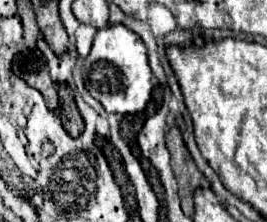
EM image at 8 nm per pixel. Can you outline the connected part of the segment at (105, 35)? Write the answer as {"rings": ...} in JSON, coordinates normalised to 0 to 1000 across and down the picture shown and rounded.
{"rings":[[[408,113],[371,131],[348,212],[311,284],[311,356],[333,419],[386,464],[408,509],[521,509],[543,491],[566,401],[573,329],[551,284],[551,221],[513,149],[468,113]]]}

